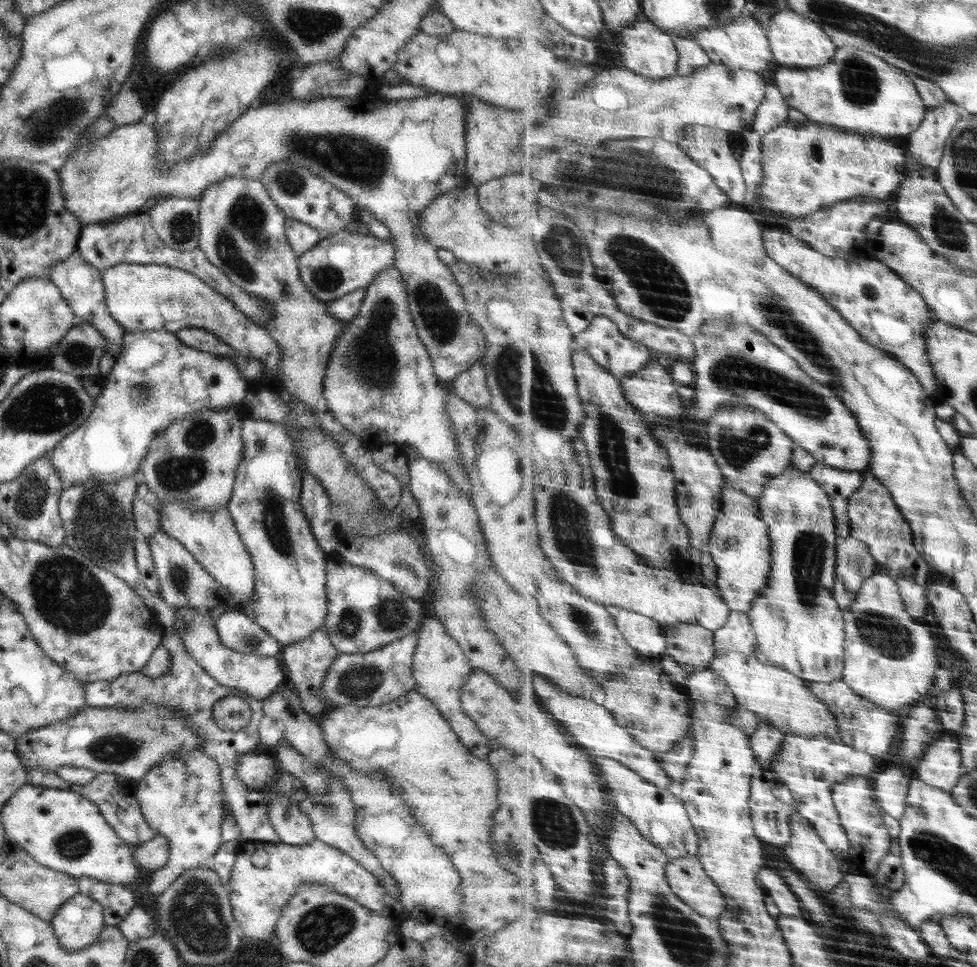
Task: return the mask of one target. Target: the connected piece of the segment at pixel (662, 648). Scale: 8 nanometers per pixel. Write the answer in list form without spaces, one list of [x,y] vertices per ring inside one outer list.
[[[607,605],[616,624],[620,627],[632,646],[639,650],[646,658],[658,659],[668,650],[667,635],[662,624],[639,611],[630,610],[628,607]]]

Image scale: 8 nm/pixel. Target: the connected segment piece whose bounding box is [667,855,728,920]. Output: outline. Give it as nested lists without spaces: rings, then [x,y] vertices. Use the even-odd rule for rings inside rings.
[[[688,855],[671,861],[667,867],[672,889],[700,914],[720,920],[728,910],[726,896],[718,883],[707,873],[699,855]]]

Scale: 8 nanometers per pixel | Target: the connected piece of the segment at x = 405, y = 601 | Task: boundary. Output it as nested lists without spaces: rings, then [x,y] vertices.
[[[336,552],[328,556],[326,576],[328,614],[324,629],[341,653],[367,653],[419,630],[425,616],[423,603],[400,594],[388,580],[372,570],[353,566]]]

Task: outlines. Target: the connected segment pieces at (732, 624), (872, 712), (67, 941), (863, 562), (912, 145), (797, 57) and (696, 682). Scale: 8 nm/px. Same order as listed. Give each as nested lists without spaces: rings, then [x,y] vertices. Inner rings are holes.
[[[732,611],[727,625],[715,631],[717,650],[738,650],[744,654],[757,656],[758,633],[752,625],[752,617],[747,612]]]
[[[808,681],[808,687],[816,693],[819,698],[828,704],[832,712],[840,720],[840,737],[845,743],[856,747],[859,751],[868,751],[876,758],[880,758],[883,762],[888,762],[894,756],[896,748],[892,750],[892,746],[896,742],[900,742],[902,738],[902,730],[904,730],[904,718],[908,717],[908,708],[888,709],[879,706],[872,700],[867,700],[856,693],[852,687],[845,681],[836,681],[833,683],[818,683]]]
[[[75,894],[50,922],[60,947],[82,950],[98,940],[105,928],[103,907],[84,894]]]
[[[854,536],[840,538],[835,597],[845,611],[858,600],[868,578],[872,578],[880,568],[883,567],[871,554],[868,543]]]
[[[952,100],[930,110],[923,125],[906,142],[907,164],[922,161],[930,167],[938,168],[946,152],[947,142],[961,120],[958,104]]]
[[[790,9],[780,12],[769,26],[771,45],[780,64],[800,68],[800,66],[821,67],[835,60],[839,52],[839,46],[831,34],[824,30],[818,22],[812,22],[812,18],[802,18],[798,12]]]
[[[711,668],[691,674],[686,679],[686,687],[692,701],[710,700],[725,706],[739,706],[736,693],[730,690],[728,681]]]

